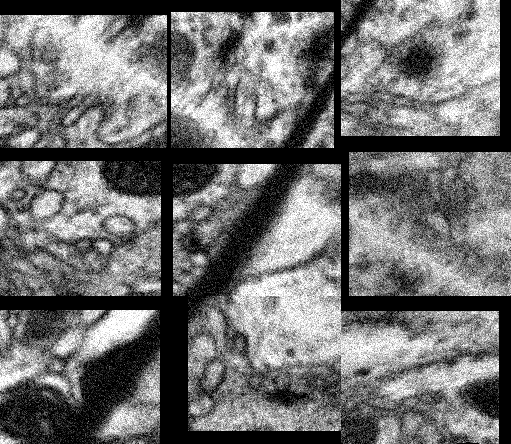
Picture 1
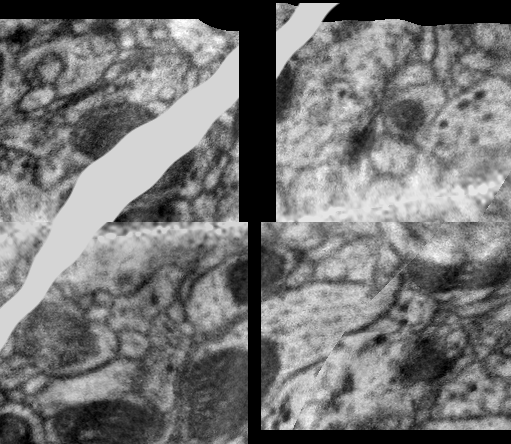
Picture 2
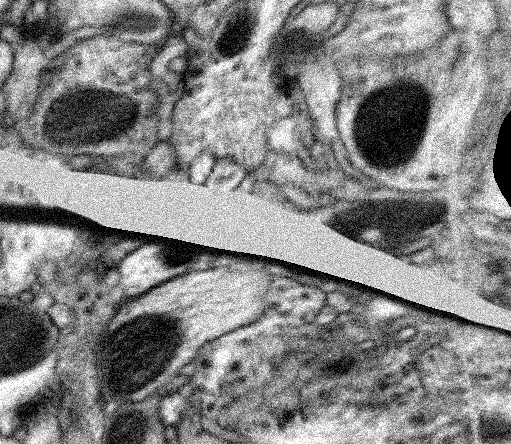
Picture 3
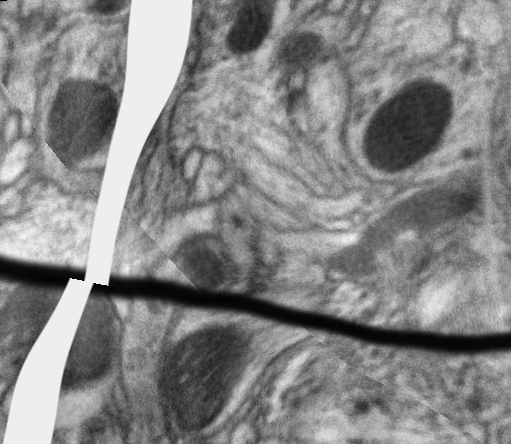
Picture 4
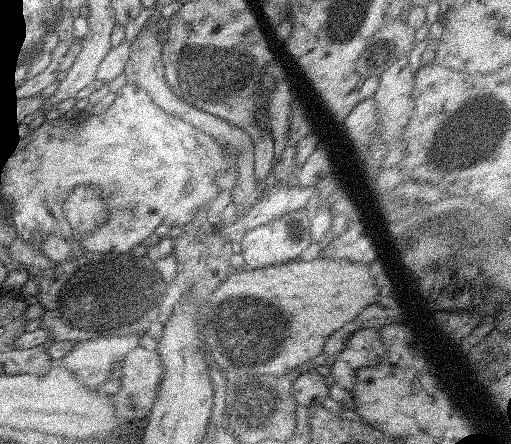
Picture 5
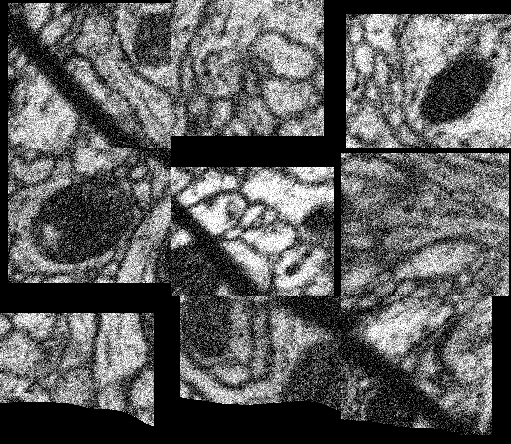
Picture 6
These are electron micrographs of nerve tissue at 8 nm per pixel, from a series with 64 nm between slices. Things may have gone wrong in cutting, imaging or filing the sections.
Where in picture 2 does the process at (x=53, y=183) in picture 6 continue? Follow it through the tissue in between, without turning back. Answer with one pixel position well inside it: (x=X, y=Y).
(x=60, y=339)

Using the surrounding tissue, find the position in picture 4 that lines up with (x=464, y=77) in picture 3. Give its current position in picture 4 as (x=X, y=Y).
(x=478, y=76)

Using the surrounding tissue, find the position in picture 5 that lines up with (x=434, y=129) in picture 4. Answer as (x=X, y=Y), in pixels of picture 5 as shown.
(x=495, y=139)

